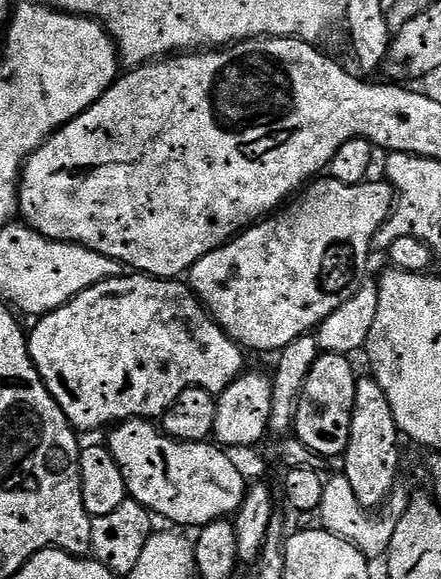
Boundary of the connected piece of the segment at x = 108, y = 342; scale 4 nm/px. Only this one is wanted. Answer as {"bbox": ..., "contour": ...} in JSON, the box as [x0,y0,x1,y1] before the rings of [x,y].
{"bbox":[27,272,246,432],"contour":[[[136,272],[128,276],[108,278],[87,288],[59,309],[40,315],[37,327],[27,334],[35,368],[78,432],[134,420],[160,419],[187,388],[198,386],[220,396],[246,369],[246,351],[213,319],[205,303],[184,281],[151,278]]]}

